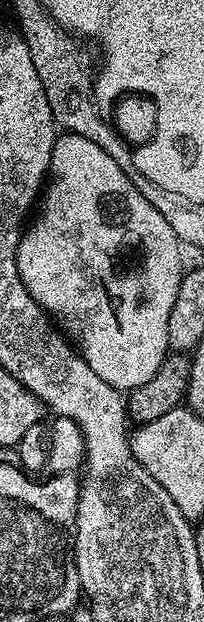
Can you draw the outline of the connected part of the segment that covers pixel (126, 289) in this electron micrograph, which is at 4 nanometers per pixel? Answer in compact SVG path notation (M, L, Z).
M71 133L57 134L54 149L50 153L46 183L47 186L43 188L42 198L38 203L38 210L35 212L36 220L34 215L16 246L18 273L22 277L22 285L26 285L30 297L34 297L36 304L48 312L55 326L79 348L90 369L94 369L94 373L98 373L98 377L102 377L106 385L116 388L121 393L146 385L146 381L150 381L150 377L154 377L154 373L160 371L160 366L170 354L168 346L170 309L174 309L174 297L178 297L178 285L186 270L186 264L180 260L181 241L174 233L174 229L170 229L170 221L166 221L166 217L162 217L162 213L158 213L158 209L154 209L154 205L150 205L150 201L142 197L140 190L130 181L130 177L126 177L126 173L118 169L110 153L106 153L106 149L98 149L98 145L94 145L94 141L86 137Z

